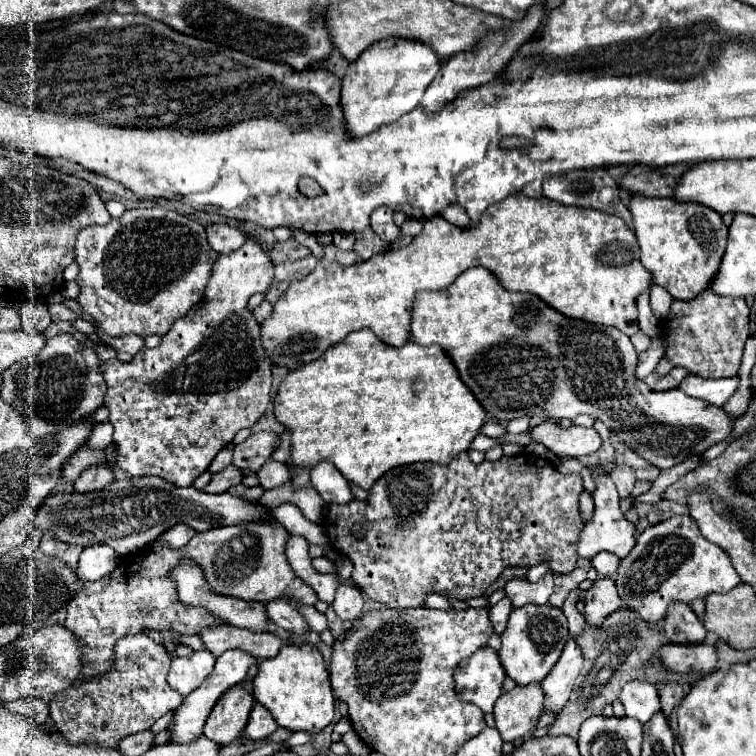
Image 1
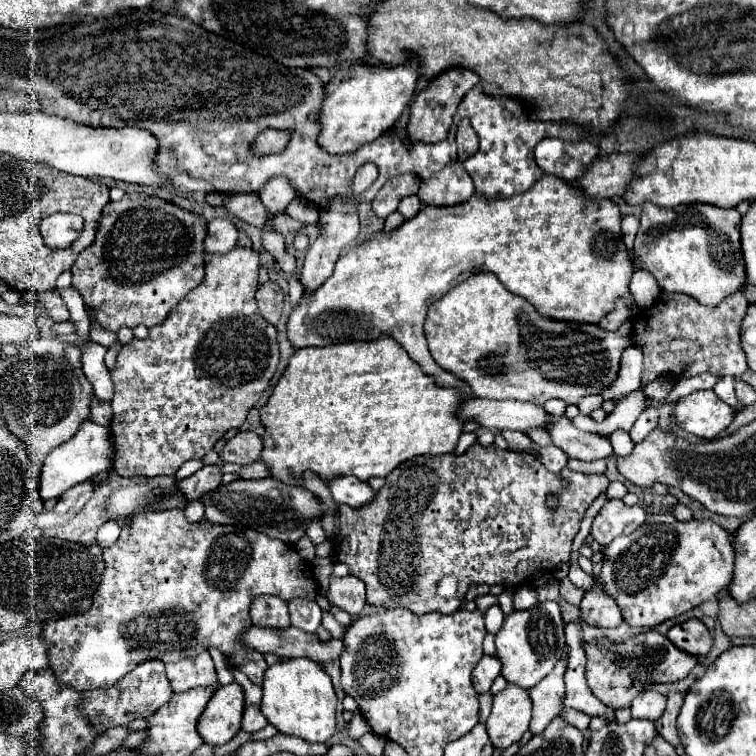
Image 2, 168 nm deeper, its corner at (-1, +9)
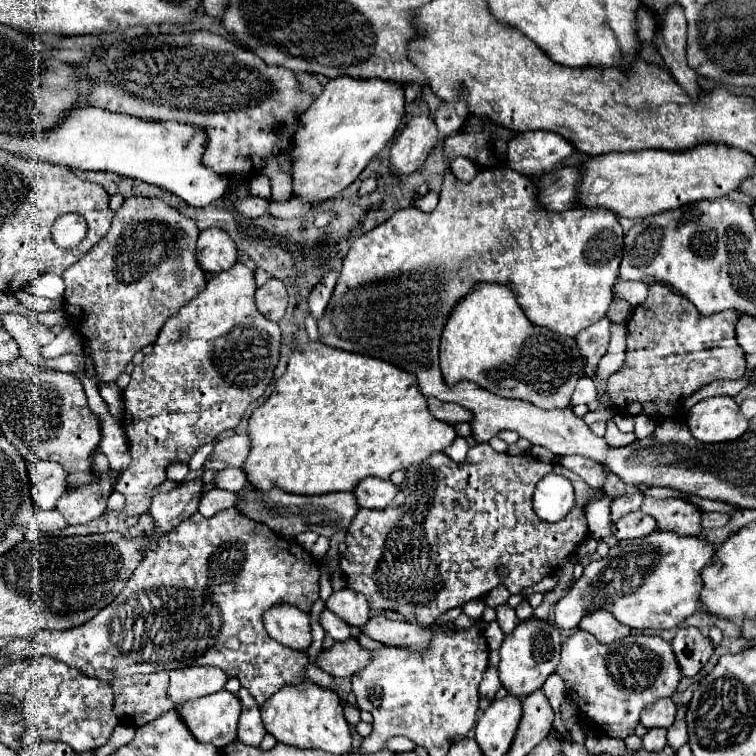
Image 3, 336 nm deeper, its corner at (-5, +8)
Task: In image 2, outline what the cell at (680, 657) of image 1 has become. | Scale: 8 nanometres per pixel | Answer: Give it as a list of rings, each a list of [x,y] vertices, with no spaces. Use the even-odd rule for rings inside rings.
[[[658,631],[640,633],[636,637],[624,641],[610,641],[610,639],[596,639],[594,643],[584,643],[586,653],[586,681],[590,691],[608,707],[622,709],[630,707],[632,699],[638,695],[638,683],[650,685],[652,683],[674,683],[684,677],[698,665],[698,659],[680,651],[678,647],[668,641],[668,637],[660,635]]]

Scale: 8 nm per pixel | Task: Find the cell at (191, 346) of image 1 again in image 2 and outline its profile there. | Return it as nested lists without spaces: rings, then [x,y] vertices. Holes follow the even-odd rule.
[[[236,247],[226,255],[210,255],[206,259],[206,277],[204,281],[192,289],[192,293],[188,293],[188,297],[184,297],[184,301],[180,301],[174,311],[166,317],[164,323],[156,325],[150,329],[150,335],[140,341],[134,339],[130,345],[122,347],[122,351],[118,353],[116,359],[116,369],[112,371],[112,381],[114,381],[114,399],[112,399],[112,409],[114,409],[114,419],[110,423],[110,431],[112,431],[112,441],[114,441],[114,471],[120,477],[160,477],[160,475],[174,475],[182,463],[190,461],[190,459],[202,459],[208,451],[212,451],[212,447],[216,445],[216,441],[230,431],[232,427],[240,427],[246,419],[246,413],[254,407],[254,403],[260,399],[260,395],[264,393],[264,389],[268,387],[272,375],[276,373],[278,367],[278,339],[276,339],[276,327],[270,325],[268,321],[264,321],[264,317],[260,317],[258,307],[256,307],[256,299],[254,293],[258,289],[258,269],[260,269],[260,259],[258,253],[252,249],[242,249]]]

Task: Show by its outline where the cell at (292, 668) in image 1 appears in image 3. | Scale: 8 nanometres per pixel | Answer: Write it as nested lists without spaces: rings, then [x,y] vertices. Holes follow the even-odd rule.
[[[310,680],[286,684],[276,694],[272,694],[272,698],[268,698],[268,702],[262,706],[262,720],[266,730],[278,742],[298,748],[320,748],[332,754],[346,754],[352,748],[352,736],[344,718],[340,696],[334,690],[322,688]]]

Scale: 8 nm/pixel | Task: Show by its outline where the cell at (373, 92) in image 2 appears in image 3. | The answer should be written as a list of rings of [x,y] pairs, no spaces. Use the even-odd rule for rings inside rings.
[[[338,76],[324,86],[324,92],[318,100],[306,110],[306,114],[298,122],[298,130],[294,134],[294,150],[288,154],[292,162],[292,180],[294,194],[302,196],[308,202],[324,202],[328,198],[338,196],[346,186],[350,186],[366,164],[392,140],[400,122],[404,120],[404,86],[388,80],[362,80],[352,76]]]

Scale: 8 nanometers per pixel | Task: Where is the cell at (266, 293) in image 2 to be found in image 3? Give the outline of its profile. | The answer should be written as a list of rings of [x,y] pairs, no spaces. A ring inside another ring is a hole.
[[[270,278],[262,288],[256,290],[256,306],[272,322],[280,322],[280,318],[286,312],[286,304],[288,304],[286,286],[276,278]]]

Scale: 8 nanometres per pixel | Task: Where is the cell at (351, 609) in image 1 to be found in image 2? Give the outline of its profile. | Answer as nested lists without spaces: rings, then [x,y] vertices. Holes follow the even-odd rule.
[[[352,575],[342,579],[330,579],[330,591],[328,591],[330,605],[350,613],[352,617],[358,617],[366,605],[366,589],[364,583]]]

